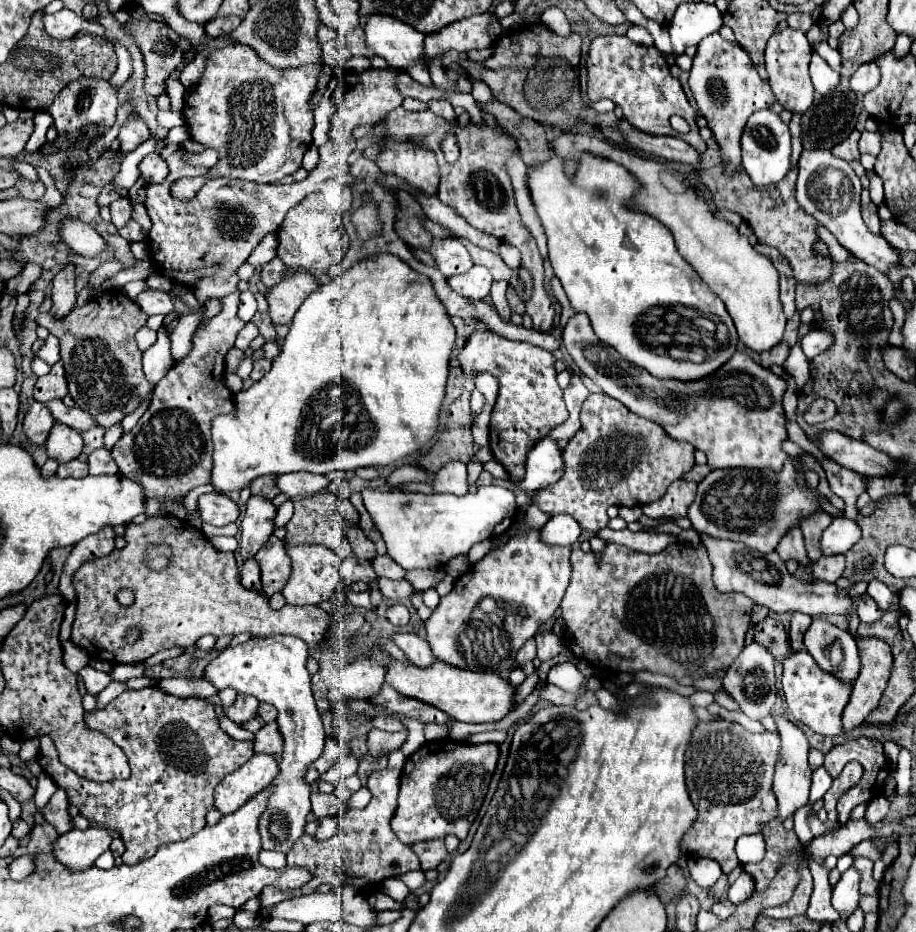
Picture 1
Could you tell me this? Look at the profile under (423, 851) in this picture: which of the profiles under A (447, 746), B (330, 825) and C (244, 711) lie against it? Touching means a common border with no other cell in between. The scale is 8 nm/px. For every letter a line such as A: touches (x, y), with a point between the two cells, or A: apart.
A: touches (427, 840)
B: apart
C: apart

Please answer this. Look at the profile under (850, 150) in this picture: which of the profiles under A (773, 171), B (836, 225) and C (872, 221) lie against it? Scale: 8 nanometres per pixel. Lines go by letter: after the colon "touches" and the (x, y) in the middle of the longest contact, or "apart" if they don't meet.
A: apart
B: touches (847, 162)
C: apart

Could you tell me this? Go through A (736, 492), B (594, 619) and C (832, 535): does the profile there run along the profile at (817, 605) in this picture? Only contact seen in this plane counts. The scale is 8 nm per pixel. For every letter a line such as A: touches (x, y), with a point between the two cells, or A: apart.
A: touches (737, 541)
B: touches (713, 581)
C: apart

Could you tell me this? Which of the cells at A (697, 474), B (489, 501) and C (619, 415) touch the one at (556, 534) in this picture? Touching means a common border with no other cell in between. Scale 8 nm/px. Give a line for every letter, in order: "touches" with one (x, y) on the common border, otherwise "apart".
A: apart
B: apart
C: touches (571, 516)

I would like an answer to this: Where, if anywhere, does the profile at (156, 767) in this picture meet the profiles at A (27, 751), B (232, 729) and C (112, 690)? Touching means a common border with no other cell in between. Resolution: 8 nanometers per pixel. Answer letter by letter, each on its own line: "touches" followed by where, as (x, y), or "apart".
A: touches (39, 747)
B: touches (232, 736)
C: touches (111, 699)

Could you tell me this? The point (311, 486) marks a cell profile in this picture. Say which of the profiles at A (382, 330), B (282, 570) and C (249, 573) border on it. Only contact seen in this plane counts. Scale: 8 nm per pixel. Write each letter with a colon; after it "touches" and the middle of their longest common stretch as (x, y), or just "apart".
A: touches (301, 471)
B: apart
C: apart

